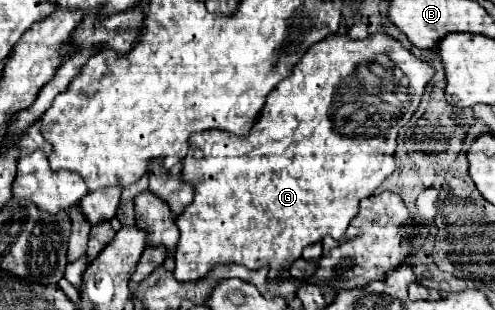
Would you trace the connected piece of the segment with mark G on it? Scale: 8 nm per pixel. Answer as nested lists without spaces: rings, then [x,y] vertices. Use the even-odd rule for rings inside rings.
[[[333,33],[333,35],[325,37],[323,41],[311,45],[307,49],[307,53],[301,57],[301,61],[291,69],[291,75],[287,79],[283,79],[269,93],[265,109],[249,135],[239,137],[239,135],[227,133],[227,131],[195,133],[195,137],[191,137],[191,149],[194,155],[183,159],[183,179],[191,181],[195,185],[195,199],[191,205],[187,205],[187,209],[181,215],[177,215],[177,227],[181,231],[181,237],[175,247],[175,255],[173,255],[175,257],[175,271],[173,271],[175,279],[177,281],[197,281],[199,277],[205,277],[215,265],[221,265],[221,263],[237,263],[237,265],[245,265],[247,269],[261,269],[263,265],[267,265],[269,277],[279,277],[289,269],[289,265],[295,259],[301,257],[301,251],[307,245],[321,241],[325,235],[331,235],[333,239],[341,239],[345,235],[349,221],[357,215],[359,201],[363,197],[373,195],[375,189],[397,169],[395,147],[397,147],[399,129],[405,127],[409,123],[409,119],[413,117],[413,113],[417,111],[417,107],[421,103],[421,95],[433,75],[435,75],[435,69],[429,63],[417,59],[411,51],[407,51],[401,45],[401,41],[393,39],[391,35],[375,33],[365,39],[351,39],[349,35]],[[373,65],[385,65],[385,69],[393,67],[393,75],[389,73],[389,75],[381,77],[381,73],[377,73],[373,69]]]

